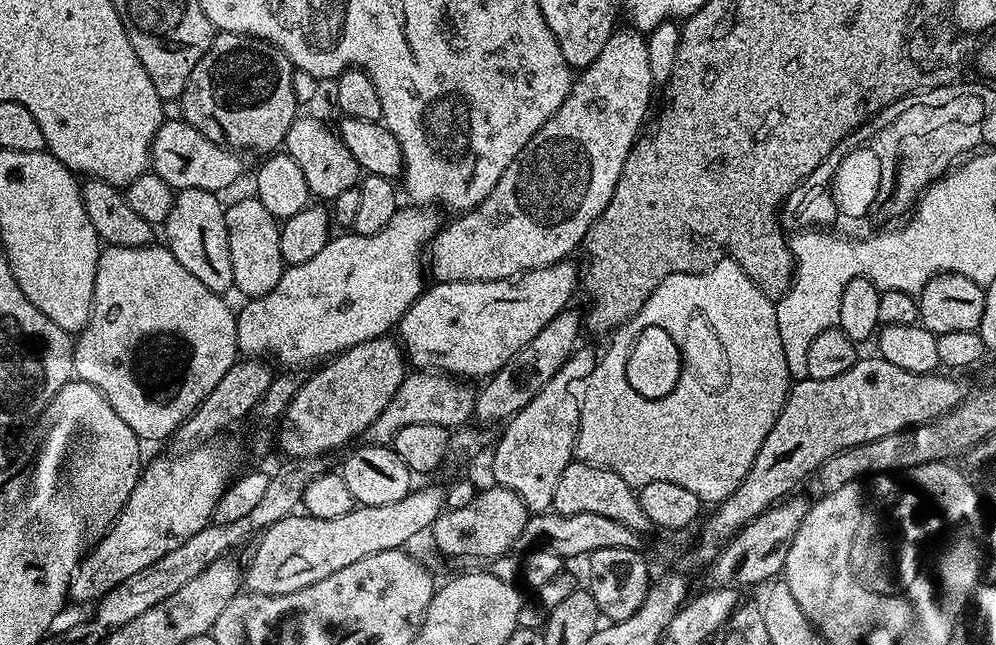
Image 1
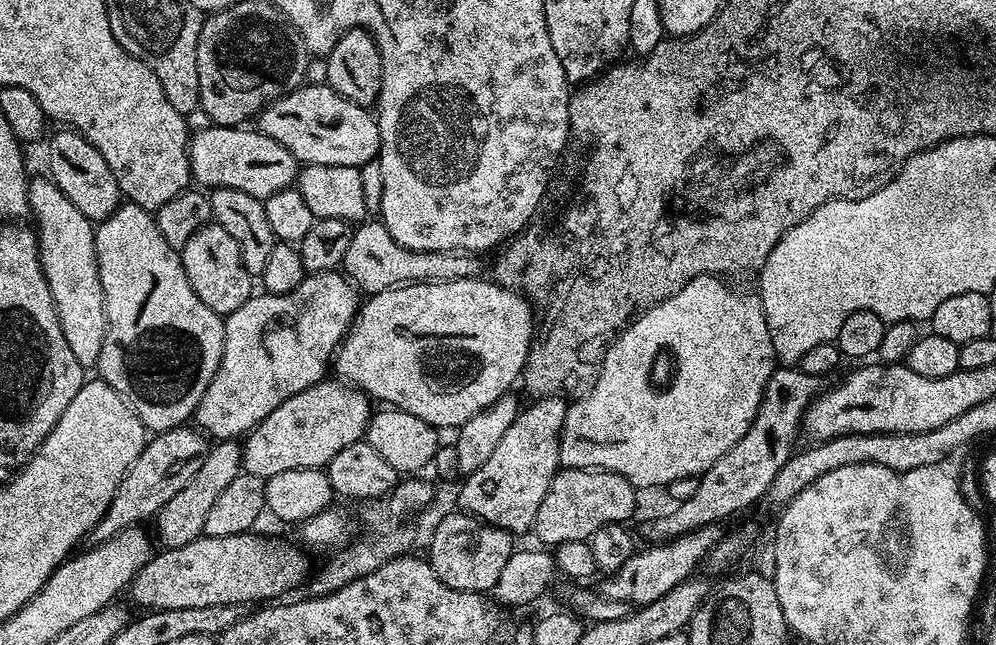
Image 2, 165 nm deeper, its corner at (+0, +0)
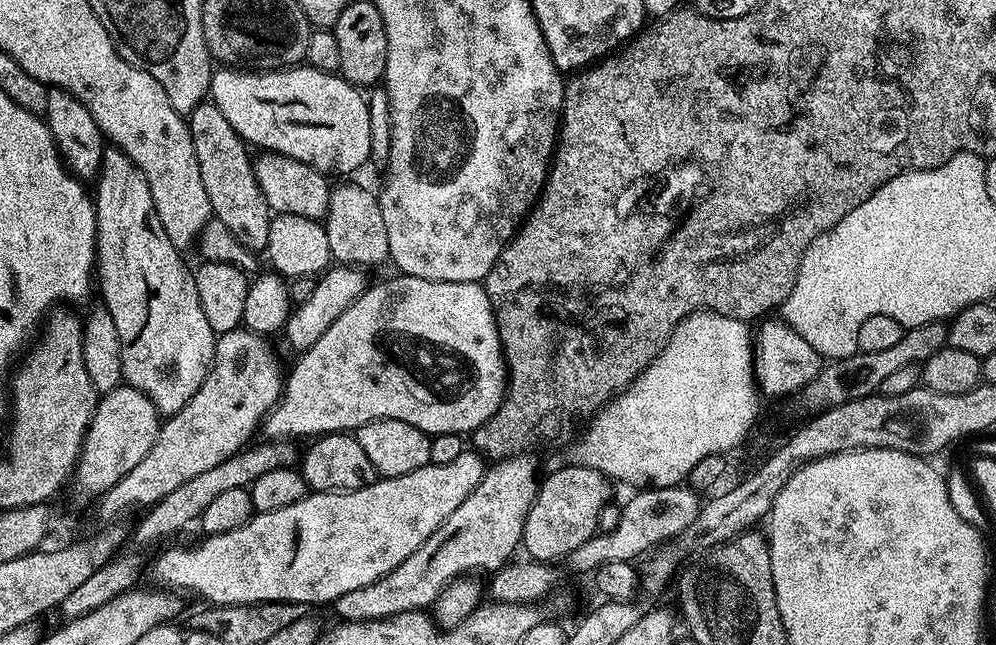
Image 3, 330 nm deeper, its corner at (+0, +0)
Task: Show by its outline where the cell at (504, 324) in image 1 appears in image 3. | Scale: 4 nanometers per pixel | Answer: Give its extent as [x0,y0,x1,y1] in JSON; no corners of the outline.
[262,278,506,442]

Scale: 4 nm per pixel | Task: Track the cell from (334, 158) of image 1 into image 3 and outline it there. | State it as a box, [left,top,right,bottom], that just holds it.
[323,184,388,266]

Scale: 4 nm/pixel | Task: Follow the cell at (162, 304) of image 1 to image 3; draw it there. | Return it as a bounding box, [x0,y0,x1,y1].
[94,147,218,418]

